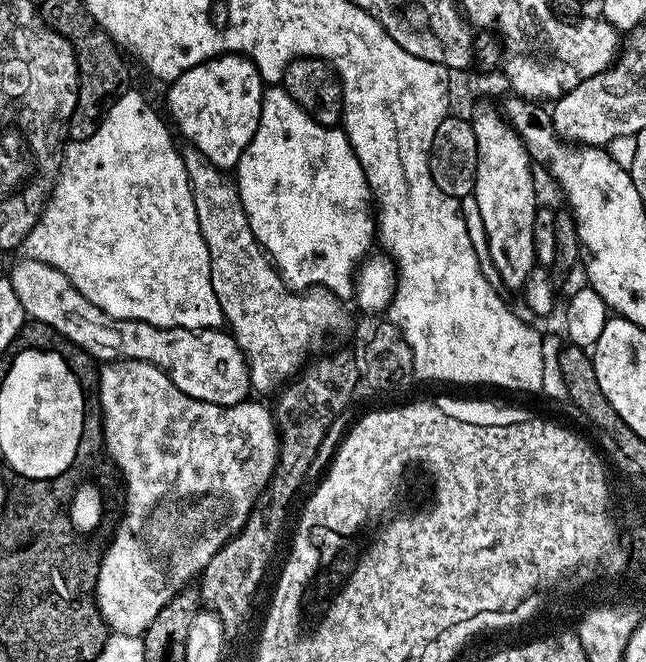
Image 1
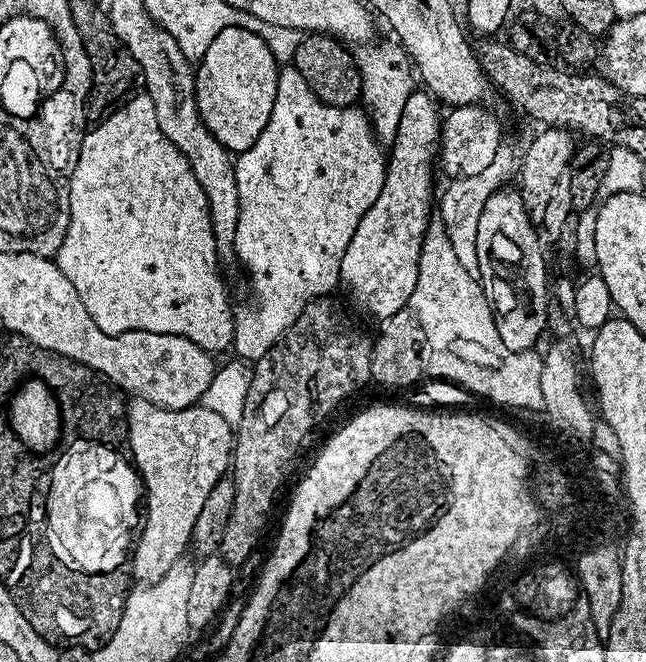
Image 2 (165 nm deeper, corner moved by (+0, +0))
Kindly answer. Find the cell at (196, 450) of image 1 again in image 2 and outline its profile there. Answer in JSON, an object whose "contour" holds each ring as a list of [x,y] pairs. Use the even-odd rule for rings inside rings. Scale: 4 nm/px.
{"contour":[[[136,398],[127,405],[126,411],[128,413],[127,445],[131,451],[132,459],[136,465],[136,470],[140,474],[143,487],[146,489],[146,504],[148,500],[148,517],[144,520],[144,529],[140,532],[140,541],[138,541],[137,544],[135,541],[134,547],[130,552],[130,572],[135,579],[136,576],[140,579],[137,581],[151,582],[162,579],[162,577],[164,577],[170,570],[170,566],[177,564],[185,553],[189,551],[192,542],[194,522],[198,522],[198,514],[202,511],[202,505],[206,502],[206,497],[210,494],[210,490],[214,490],[214,484],[226,475],[232,463],[234,428],[233,425],[226,423],[226,421],[222,418],[222,414],[218,414],[213,411],[212,408],[207,406],[193,406],[190,408],[183,408],[182,410],[170,410],[169,408],[163,408],[162,406],[154,406],[154,402],[150,402],[149,400]]]}

